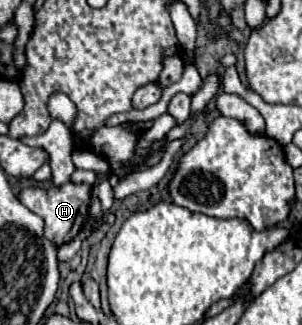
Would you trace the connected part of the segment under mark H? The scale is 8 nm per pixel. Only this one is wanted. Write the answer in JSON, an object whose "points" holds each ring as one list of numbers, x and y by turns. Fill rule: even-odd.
{"points":[[66,181,64,185,60,187,54,187,50,185,48,189,40,189,40,187,26,187,20,191,18,195,20,203,24,207,28,207,30,211,34,211,36,215,40,215,44,219,44,233,46,233,46,239,56,247,60,249,64,243,72,241,86,225,88,217,90,217,90,201,92,201,92,185,88,183,72,183,72,181]]}

